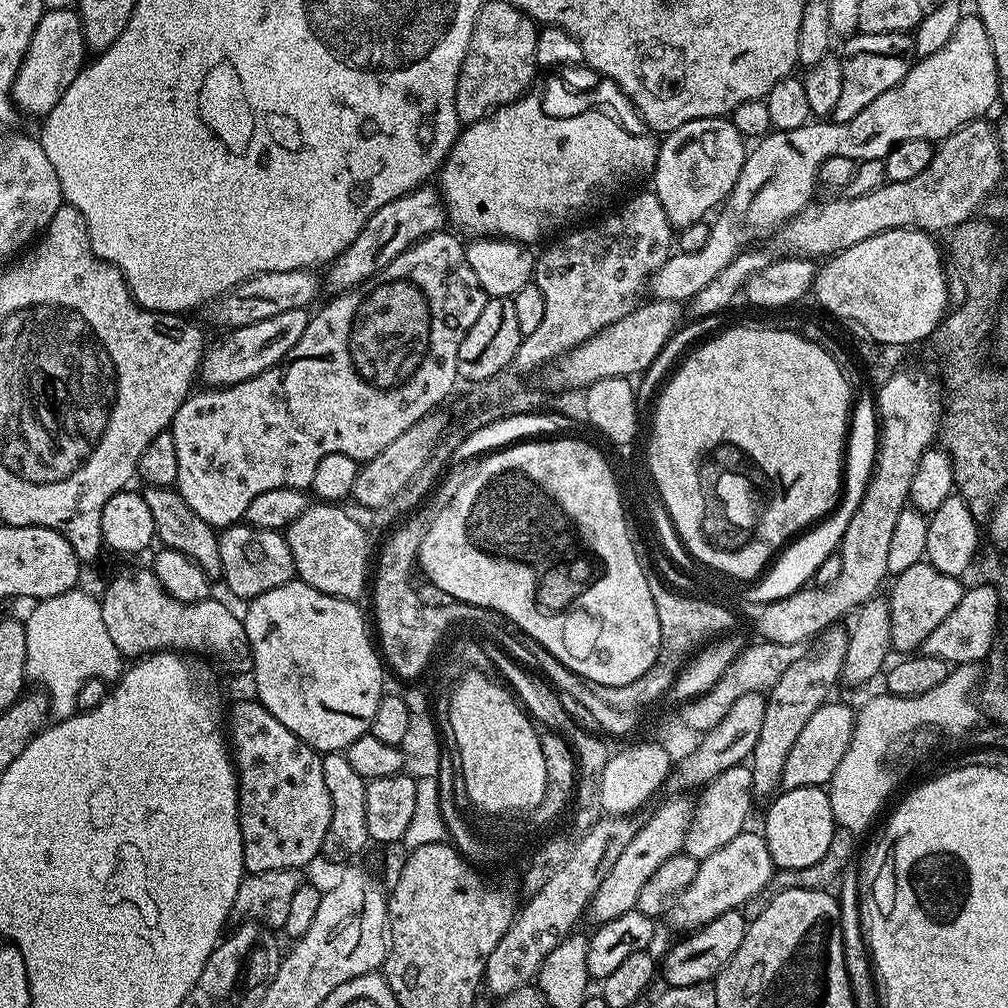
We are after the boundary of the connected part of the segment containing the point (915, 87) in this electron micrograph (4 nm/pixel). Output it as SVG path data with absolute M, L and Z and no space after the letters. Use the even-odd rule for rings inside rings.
M976 14L961 15L954 34L950 34L950 42L946 42L942 50L917 59L906 78L898 82L898 86L886 90L886 94L878 94L878 98L874 98L874 102L870 102L870 106L866 106L862 114L854 114L854 118L846 122L809 122L794 130L773 130L755 141L745 155L742 174L738 174L734 190L719 209L715 217L717 220L711 221L712 229L706 246L702 246L702 250L677 251L669 256L667 262L652 276L651 295L657 300L691 301L692 296L698 294L702 286L706 286L706 282L714 282L714 278L718 278L718 274L722 274L722 270L730 266L732 259L751 245L748 243L755 236L771 237L792 216L797 216L805 206L813 203L815 196L812 195L815 194L816 188L818 189L820 167L822 162L826 162L826 158L845 156L857 162L883 160L890 154L890 150L894 150L894 146L898 146L898 142L910 142L910 138L922 138L933 142L945 140L963 124L987 117L987 112L992 107L997 107L998 94L998 74L995 72L994 53L990 46L990 37L986 34L986 27Z

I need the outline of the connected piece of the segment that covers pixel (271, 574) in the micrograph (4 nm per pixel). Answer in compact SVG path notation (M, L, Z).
M247 522L231 525L219 533L224 584L241 602L258 598L266 590L288 584L296 576L294 554L290 552L287 535L283 531L254 528Z

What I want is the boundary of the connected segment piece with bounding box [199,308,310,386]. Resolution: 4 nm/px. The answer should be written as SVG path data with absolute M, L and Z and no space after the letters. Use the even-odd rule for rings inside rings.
M303 308L286 310L282 314L274 314L274 318L266 318L262 322L247 324L241 328L233 328L216 345L209 347L204 353L204 360L200 363L201 381L208 386L227 386L246 382L268 368L274 367L283 360L286 353L291 350L302 338L306 330L309 313Z

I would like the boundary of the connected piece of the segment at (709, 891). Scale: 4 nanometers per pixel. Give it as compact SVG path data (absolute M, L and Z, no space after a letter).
M759 831L739 832L722 850L714 850L705 860L696 865L694 882L686 886L681 896L672 901L672 907L666 913L666 921L672 928L695 930L708 924L723 912L743 909L749 900L761 895L772 883L774 865L770 850Z

